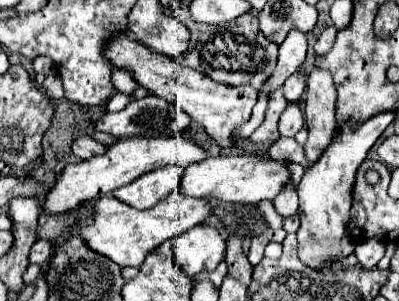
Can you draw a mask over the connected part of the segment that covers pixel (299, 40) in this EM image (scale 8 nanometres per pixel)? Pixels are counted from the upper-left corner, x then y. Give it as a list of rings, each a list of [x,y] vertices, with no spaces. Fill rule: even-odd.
[[[291,29],[287,39],[279,45],[279,59],[275,73],[261,87],[261,91],[271,95],[277,87],[281,87],[285,79],[301,67],[301,63],[305,61],[305,53],[307,53],[307,33],[299,33],[297,29]]]

